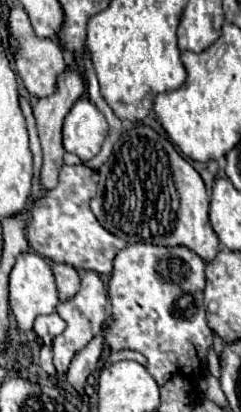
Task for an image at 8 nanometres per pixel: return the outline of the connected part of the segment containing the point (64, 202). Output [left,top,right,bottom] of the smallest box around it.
[21,97,127,273]

